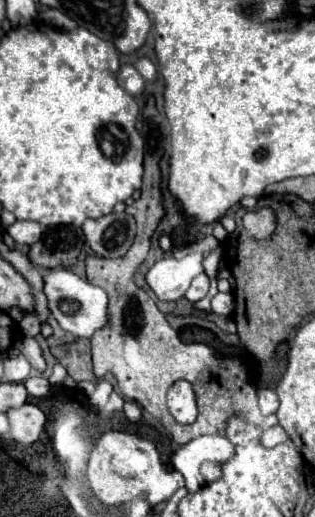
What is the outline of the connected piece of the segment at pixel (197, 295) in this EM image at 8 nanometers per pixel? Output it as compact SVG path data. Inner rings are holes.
M197 275L195 279L193 279L193 283L191 283L191 287L187 289L187 293L185 293L185 299L189 299L189 301L199 301L199 299L203 299L205 295L207 295L207 291L209 291L209 279L207 279L207 275Z

